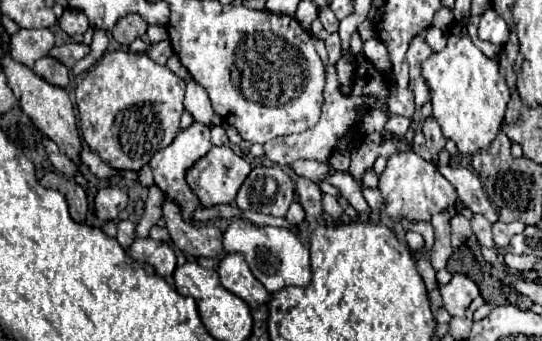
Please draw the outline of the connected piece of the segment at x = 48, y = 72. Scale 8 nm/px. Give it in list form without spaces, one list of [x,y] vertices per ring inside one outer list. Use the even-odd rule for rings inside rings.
[[[45,56],[39,62],[35,62],[33,70],[41,78],[45,78],[47,82],[51,82],[55,86],[67,86],[67,82],[69,82],[69,70],[67,70],[67,66],[63,66],[59,60],[55,60],[51,56]]]

